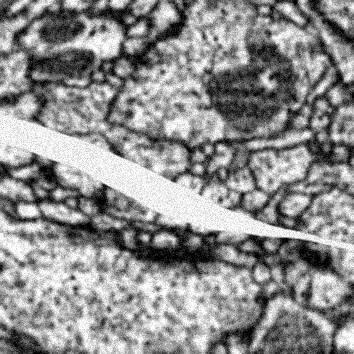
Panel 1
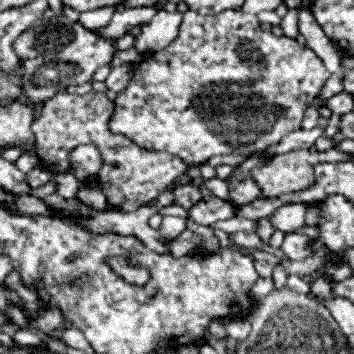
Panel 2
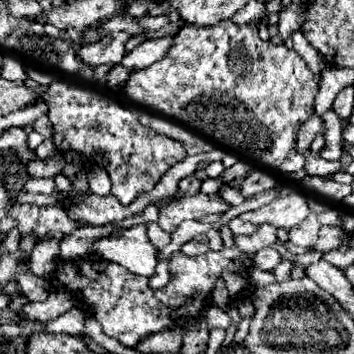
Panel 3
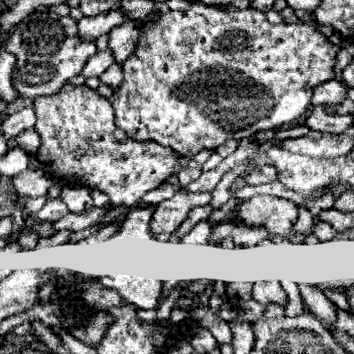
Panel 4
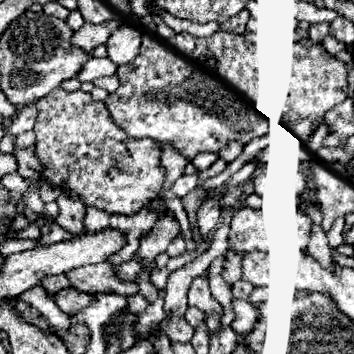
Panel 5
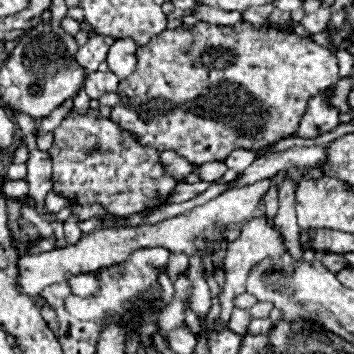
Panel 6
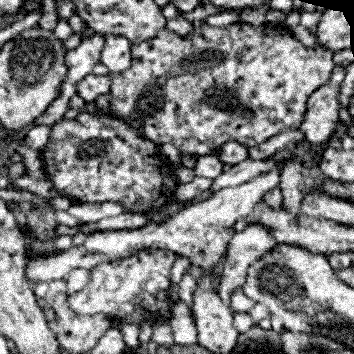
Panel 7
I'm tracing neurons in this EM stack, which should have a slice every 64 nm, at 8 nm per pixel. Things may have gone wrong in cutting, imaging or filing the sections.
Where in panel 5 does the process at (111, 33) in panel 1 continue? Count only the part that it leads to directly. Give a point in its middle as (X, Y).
(32, 58)

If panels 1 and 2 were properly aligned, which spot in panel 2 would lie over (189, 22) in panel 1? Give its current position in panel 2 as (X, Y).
(186, 33)

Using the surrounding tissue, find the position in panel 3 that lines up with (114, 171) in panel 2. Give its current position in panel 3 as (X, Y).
(119, 146)

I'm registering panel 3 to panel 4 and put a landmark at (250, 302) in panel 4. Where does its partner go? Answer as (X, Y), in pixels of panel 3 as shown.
(254, 273)

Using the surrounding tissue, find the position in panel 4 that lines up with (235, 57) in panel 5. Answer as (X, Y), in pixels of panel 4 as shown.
(259, 36)

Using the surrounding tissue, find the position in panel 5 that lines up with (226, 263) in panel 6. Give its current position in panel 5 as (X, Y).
(218, 256)

